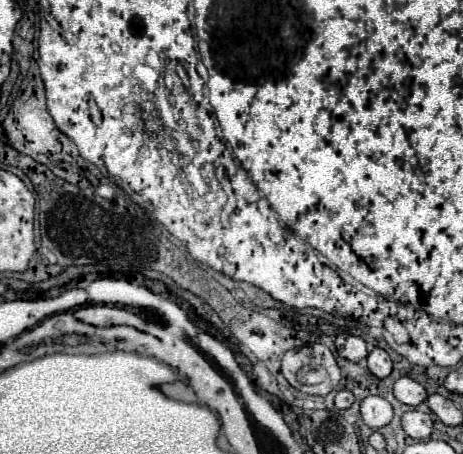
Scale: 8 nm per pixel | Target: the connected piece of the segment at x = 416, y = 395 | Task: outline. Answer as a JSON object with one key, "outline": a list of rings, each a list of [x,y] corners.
{"outline":[[[403,376],[403,378],[399,378],[399,380],[395,382],[393,394],[397,396],[399,402],[403,402],[403,404],[407,404],[407,406],[419,406],[419,404],[427,398],[425,388],[423,388],[419,382],[415,382],[415,380],[407,378],[407,376]]]}

